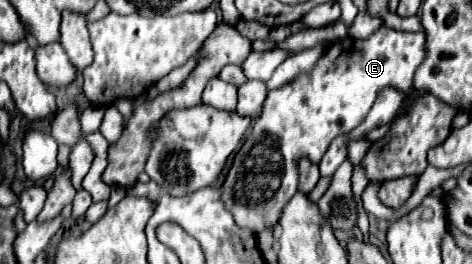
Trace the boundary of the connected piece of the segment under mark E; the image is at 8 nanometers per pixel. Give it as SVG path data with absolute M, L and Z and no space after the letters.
M380 27L374 35L370 35L364 41L346 37L330 43L312 71L300 73L280 89L268 91L262 113L254 119L252 135L240 147L238 155L234 157L234 165L222 185L222 201L226 209L234 215L234 221L240 227L252 229L254 233L260 233L264 227L274 227L286 201L290 201L290 197L298 191L300 157L308 157L312 163L318 165L334 137L348 133L350 129L358 127L364 121L382 89L394 87L408 95L414 87L414 73L424 59L426 59L426 41L422 33Z

